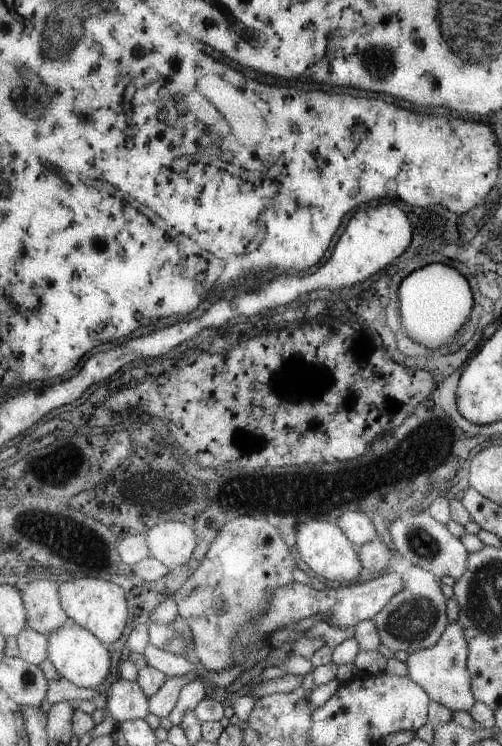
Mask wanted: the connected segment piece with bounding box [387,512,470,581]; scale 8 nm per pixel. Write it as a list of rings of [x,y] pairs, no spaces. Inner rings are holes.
[[[421,512],[407,520],[395,520],[393,524],[389,524],[387,529],[393,546],[403,558],[407,558],[408,564],[427,570],[437,577],[437,580],[443,576],[449,576],[457,581],[464,574],[467,556],[470,553],[455,536],[451,535],[445,525],[436,522],[428,512]]]

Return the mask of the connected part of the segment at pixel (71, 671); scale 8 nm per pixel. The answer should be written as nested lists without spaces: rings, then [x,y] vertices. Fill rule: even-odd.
[[[69,621],[68,624],[45,636],[48,641],[49,663],[59,677],[71,682],[71,685],[83,689],[96,689],[109,674],[110,657],[107,647],[85,628]]]

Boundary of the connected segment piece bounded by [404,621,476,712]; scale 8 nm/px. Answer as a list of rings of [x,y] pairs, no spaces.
[[[456,621],[448,624],[433,647],[409,654],[404,664],[408,669],[408,678],[423,688],[429,701],[445,706],[451,712],[468,712],[476,701],[471,693],[470,675],[466,666],[467,656],[468,647],[463,628]]]

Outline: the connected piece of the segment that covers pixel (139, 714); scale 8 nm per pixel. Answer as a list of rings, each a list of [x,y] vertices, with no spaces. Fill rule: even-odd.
[[[117,680],[105,693],[105,700],[108,712],[117,724],[144,719],[148,714],[148,699],[135,681]]]

